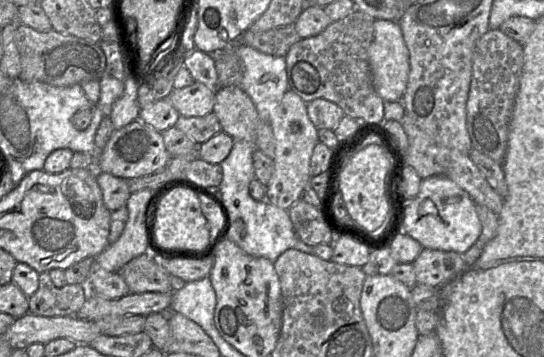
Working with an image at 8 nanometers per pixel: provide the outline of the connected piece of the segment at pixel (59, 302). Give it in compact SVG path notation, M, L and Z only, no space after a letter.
M48 272L39 274L37 291L29 297L29 313L54 317L76 316L89 296L85 284L56 287Z

